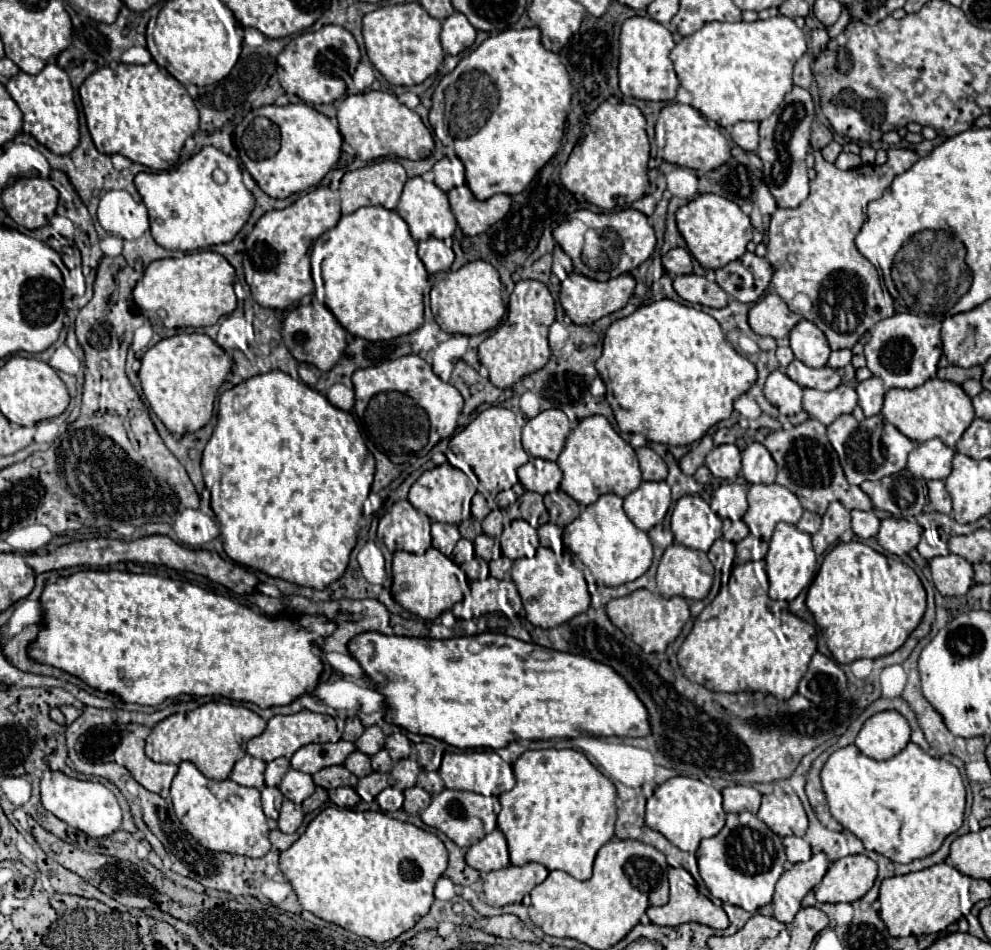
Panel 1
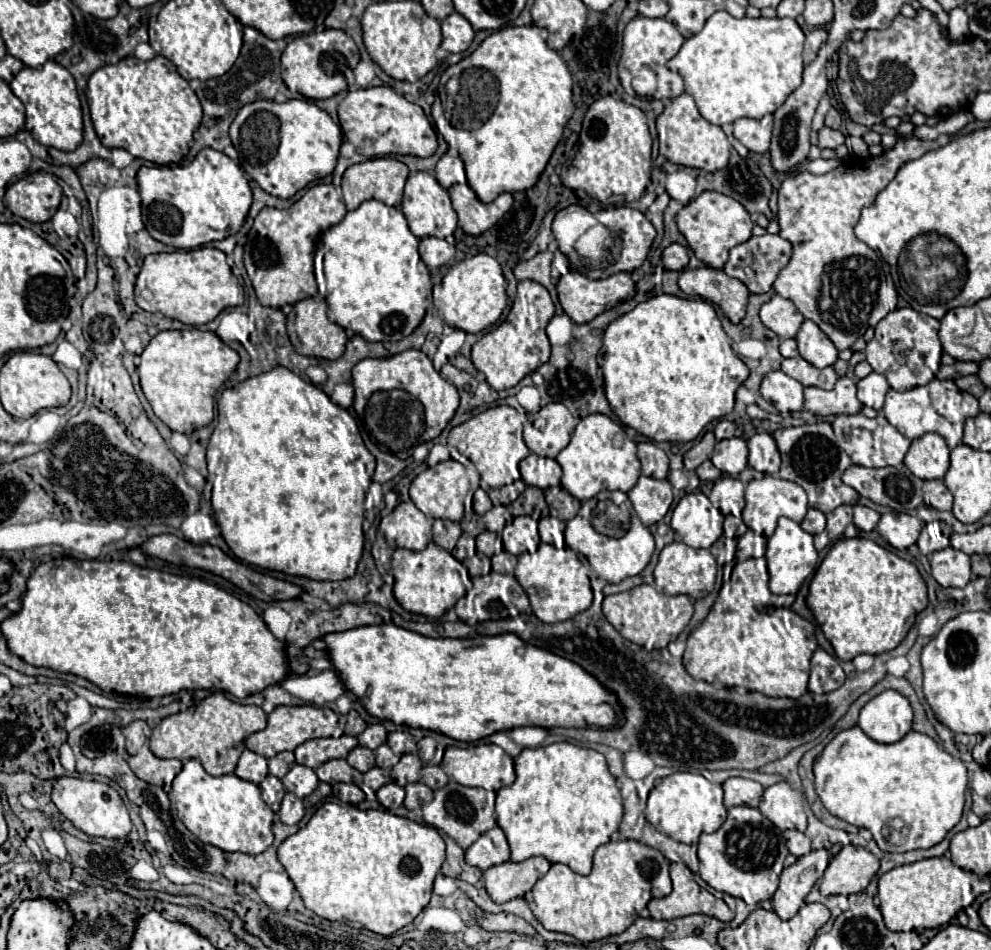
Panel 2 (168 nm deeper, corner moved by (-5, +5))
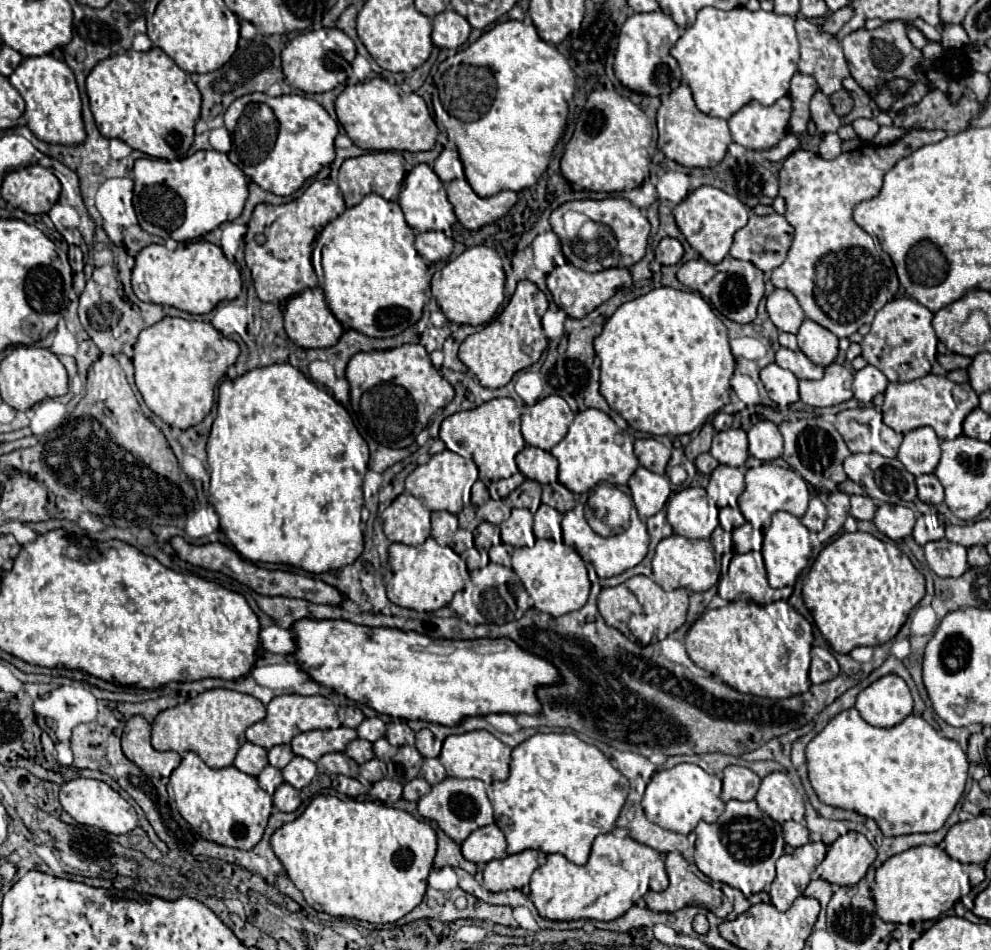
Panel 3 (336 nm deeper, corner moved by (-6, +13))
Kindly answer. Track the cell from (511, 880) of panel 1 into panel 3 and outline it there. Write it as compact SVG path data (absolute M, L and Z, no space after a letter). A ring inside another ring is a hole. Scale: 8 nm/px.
M521 851L515 855L507 855L505 859L489 861L483 869L483 883L487 891L499 893L509 889L523 889L529 883L531 873L539 867L541 851Z

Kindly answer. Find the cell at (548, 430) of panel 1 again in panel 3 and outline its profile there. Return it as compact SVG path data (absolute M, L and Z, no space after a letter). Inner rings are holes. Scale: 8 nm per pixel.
M549 395L531 407L525 407L521 415L521 433L527 445L551 451L565 435L573 421L573 413L559 395Z

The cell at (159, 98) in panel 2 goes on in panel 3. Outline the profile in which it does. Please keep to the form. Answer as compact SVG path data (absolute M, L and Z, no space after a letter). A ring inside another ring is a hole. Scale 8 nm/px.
M153 47L147 53L129 51L99 61L99 65L95 65L95 69L87 75L86 92L97 129L103 137L121 139L131 149L157 159L181 159L187 155L193 143L193 127L200 118L201 93L191 77L179 69L175 61L171 61L171 57L167 57L159 47Z

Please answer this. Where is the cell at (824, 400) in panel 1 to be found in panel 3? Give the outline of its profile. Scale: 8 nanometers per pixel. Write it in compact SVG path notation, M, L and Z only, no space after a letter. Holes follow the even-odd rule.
M831 363L825 367L825 375L819 381L799 381L799 397L803 403L811 405L811 407L831 407L831 405L839 405L847 399L853 397L851 391L851 383L853 383L853 373L837 363Z

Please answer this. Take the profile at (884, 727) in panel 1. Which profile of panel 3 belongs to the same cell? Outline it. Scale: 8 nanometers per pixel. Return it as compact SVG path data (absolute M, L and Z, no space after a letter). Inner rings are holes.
M883 675L857 695L855 709L875 727L893 727L913 711L913 697L899 675Z

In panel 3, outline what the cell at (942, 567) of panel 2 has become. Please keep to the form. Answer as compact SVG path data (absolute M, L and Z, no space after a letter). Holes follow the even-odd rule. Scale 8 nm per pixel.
M947 539L927 543L923 547L923 553L929 569L939 577L961 577L969 569L967 549Z

